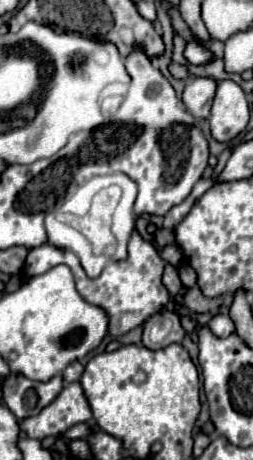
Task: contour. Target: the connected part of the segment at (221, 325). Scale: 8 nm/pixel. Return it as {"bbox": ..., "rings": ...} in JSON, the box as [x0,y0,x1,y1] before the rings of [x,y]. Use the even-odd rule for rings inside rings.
{"bbox":[207,315,235,337],"rings":[[[215,315],[215,317],[207,323],[207,327],[209,327],[211,333],[217,335],[217,337],[229,337],[229,335],[235,331],[235,325],[233,325],[233,321],[231,321],[229,315]]]}

